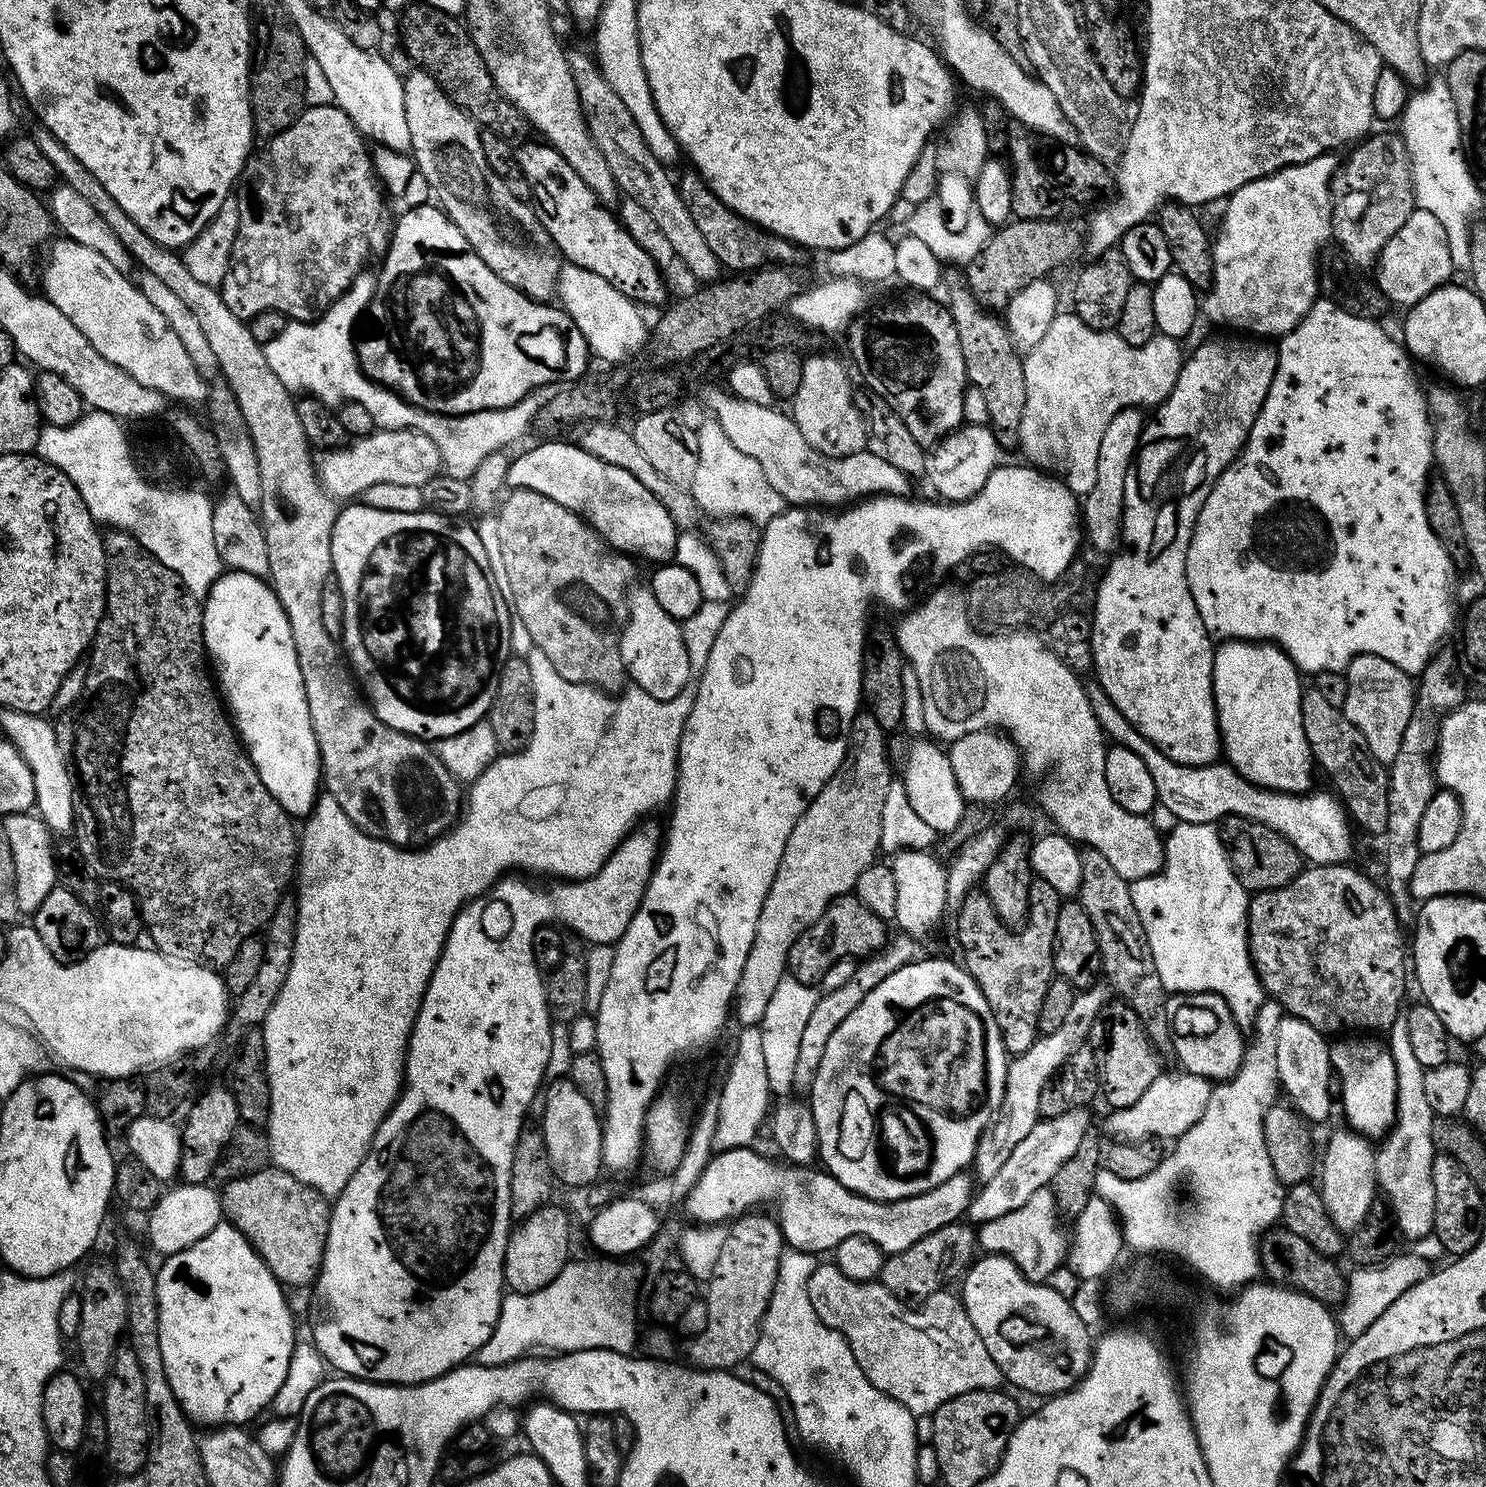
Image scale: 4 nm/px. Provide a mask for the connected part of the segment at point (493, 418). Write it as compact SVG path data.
M364 279L353 280L351 288L341 294L319 320L290 322L284 327L283 336L263 345L270 370L274 370L280 380L287 382L288 390L293 394L314 393L322 403L329 406L339 406L345 402L366 406L377 429L386 432L414 430L418 434L426 434L426 438L430 438L430 442L438 446L445 475L463 480L471 479L479 463L488 454L507 449L507 444L512 444L527 434L528 427L533 427L541 410L541 401L536 401L537 397L529 394L508 408L484 408L465 416L443 416L437 412L428 412L425 408L415 408L391 388L369 380L360 368L360 361L356 359L356 345L354 335L352 336L352 327L355 326L360 311L369 307L369 293L374 288L373 281Z

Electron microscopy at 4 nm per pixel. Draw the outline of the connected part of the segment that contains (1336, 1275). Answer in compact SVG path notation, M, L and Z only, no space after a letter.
M1283 1226L1273 1227L1260 1237L1258 1245L1260 1250L1260 1267L1263 1275L1273 1284L1282 1288L1292 1288L1307 1296L1313 1296L1323 1304L1335 1305L1345 1297L1346 1276L1340 1273L1337 1261L1330 1256L1324 1256L1310 1242L1298 1238L1289 1228Z

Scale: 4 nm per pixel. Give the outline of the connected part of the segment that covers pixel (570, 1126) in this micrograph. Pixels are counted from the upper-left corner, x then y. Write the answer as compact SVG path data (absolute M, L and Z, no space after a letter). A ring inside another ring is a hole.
M570 1078L551 1082L549 1088L542 1092L542 1100L543 1097L544 1117L538 1121L538 1127L544 1134L552 1175L559 1183L561 1180L572 1188L587 1189L601 1179L600 1172L604 1168L604 1125L601 1113Z

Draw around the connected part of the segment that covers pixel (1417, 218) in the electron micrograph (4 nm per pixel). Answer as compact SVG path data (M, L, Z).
M1413 210L1410 218L1406 218L1406 226L1402 226L1402 230L1395 232L1384 243L1374 267L1376 284L1384 291L1385 298L1403 306L1416 304L1434 289L1449 283L1454 271L1442 222L1433 214Z

